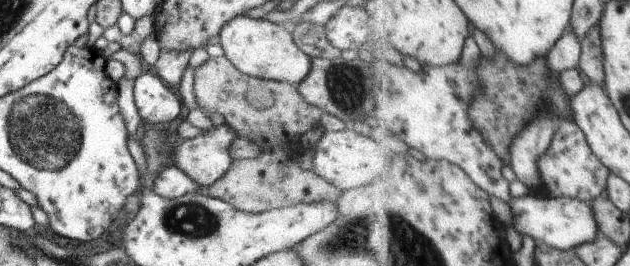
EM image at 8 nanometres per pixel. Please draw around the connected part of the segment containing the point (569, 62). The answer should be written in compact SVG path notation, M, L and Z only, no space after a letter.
M571 26L564 38L555 46L554 51L547 56L554 73L561 75L565 70L580 67L584 50L582 42Z

